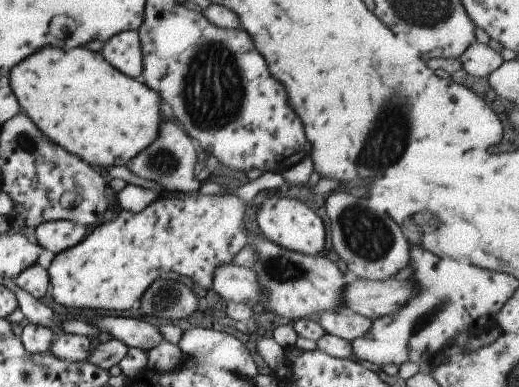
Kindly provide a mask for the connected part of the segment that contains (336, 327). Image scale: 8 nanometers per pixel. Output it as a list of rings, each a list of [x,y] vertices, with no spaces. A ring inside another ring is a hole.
[[[342,308],[338,312],[323,312],[318,323],[326,334],[343,338],[348,342],[363,337],[372,326],[372,322],[348,308]]]

